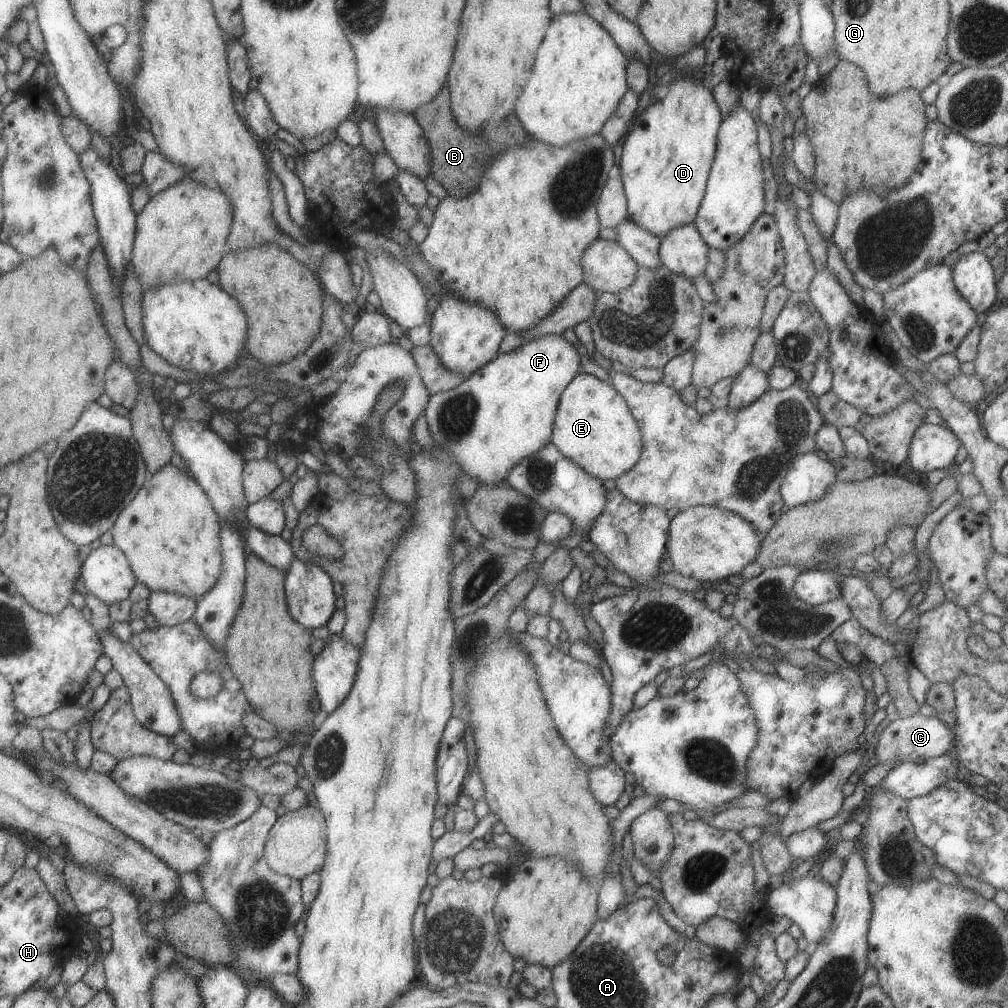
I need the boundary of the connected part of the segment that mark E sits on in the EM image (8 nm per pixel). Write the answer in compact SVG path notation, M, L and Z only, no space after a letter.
M589 373L576 374L563 389L550 441L563 456L600 481L617 478L631 470L643 448L639 424L631 416L623 397L611 384Z

